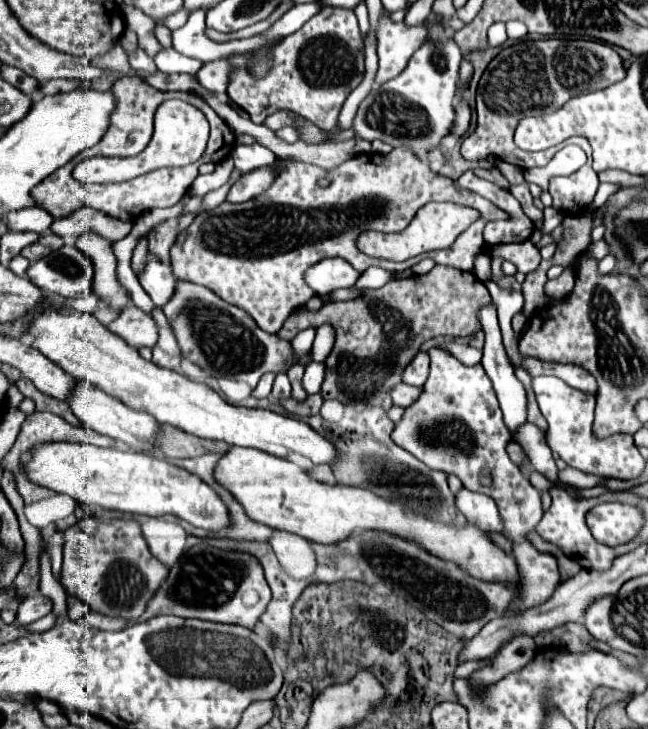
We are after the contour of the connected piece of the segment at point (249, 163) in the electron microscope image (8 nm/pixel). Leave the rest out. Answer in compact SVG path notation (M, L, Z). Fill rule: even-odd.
M254 143L254 145L234 145L232 159L236 163L236 169L240 169L242 173L248 173L256 167L276 161L276 155L270 149L266 149L264 145Z

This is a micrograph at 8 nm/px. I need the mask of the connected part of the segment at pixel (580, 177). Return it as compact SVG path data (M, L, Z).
M577 137L574 142L582 147L588 155L588 163L582 165L568 177L552 177L550 179L550 193L554 199L554 207L560 209L562 203L574 203L578 207L586 207L594 201L598 189L598 175L592 169L592 148L585 137Z

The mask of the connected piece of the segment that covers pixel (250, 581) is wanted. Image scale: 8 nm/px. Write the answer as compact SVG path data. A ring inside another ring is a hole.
M200 543L188 549L186 557L172 565L170 577L160 585L140 621L158 615L180 615L216 623L242 625L254 631L270 599L272 593L264 579L264 569L260 561L256 561L256 557L252 557L250 553L224 551L208 543Z

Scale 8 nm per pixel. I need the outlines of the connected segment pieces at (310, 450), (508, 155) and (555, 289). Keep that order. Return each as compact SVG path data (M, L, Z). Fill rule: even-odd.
M48 307L34 315L28 325L28 335L34 337L32 347L60 365L68 375L94 383L104 393L120 399L124 405L136 411L150 413L160 423L174 425L202 439L218 439L228 445L252 447L276 457L300 453L312 459L316 465L336 461L334 447L308 423L272 413L268 409L248 409L226 403L208 385L190 381L176 371L162 369L152 361L142 359L136 347L116 337L90 313L82 313L72 307Z
M526 39L502 49L484 71L478 83L476 111L478 127L464 139L460 153L468 161L480 161L494 155L520 169L544 167L563 147L563 143L526 157L512 141L512 133L520 119L534 113L550 113L560 109L568 99L576 97L578 87L608 87L626 77L622 57L612 45L584 39Z
M566 267L558 279L546 283L546 295L568 295L574 287L574 269Z

